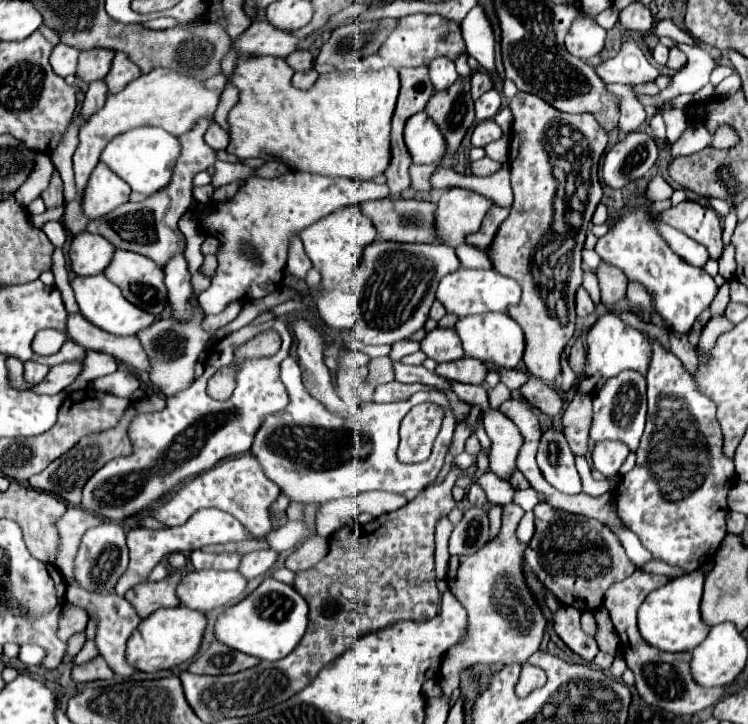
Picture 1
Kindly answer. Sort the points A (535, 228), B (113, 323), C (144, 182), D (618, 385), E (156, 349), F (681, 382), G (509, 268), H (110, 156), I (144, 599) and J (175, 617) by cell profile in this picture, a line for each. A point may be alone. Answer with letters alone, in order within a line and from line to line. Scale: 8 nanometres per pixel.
A G
B
C H
D
E
F
I
J

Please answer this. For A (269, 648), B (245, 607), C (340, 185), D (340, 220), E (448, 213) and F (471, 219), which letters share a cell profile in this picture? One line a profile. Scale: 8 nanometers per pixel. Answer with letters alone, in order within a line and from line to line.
A B
C
D
E F

